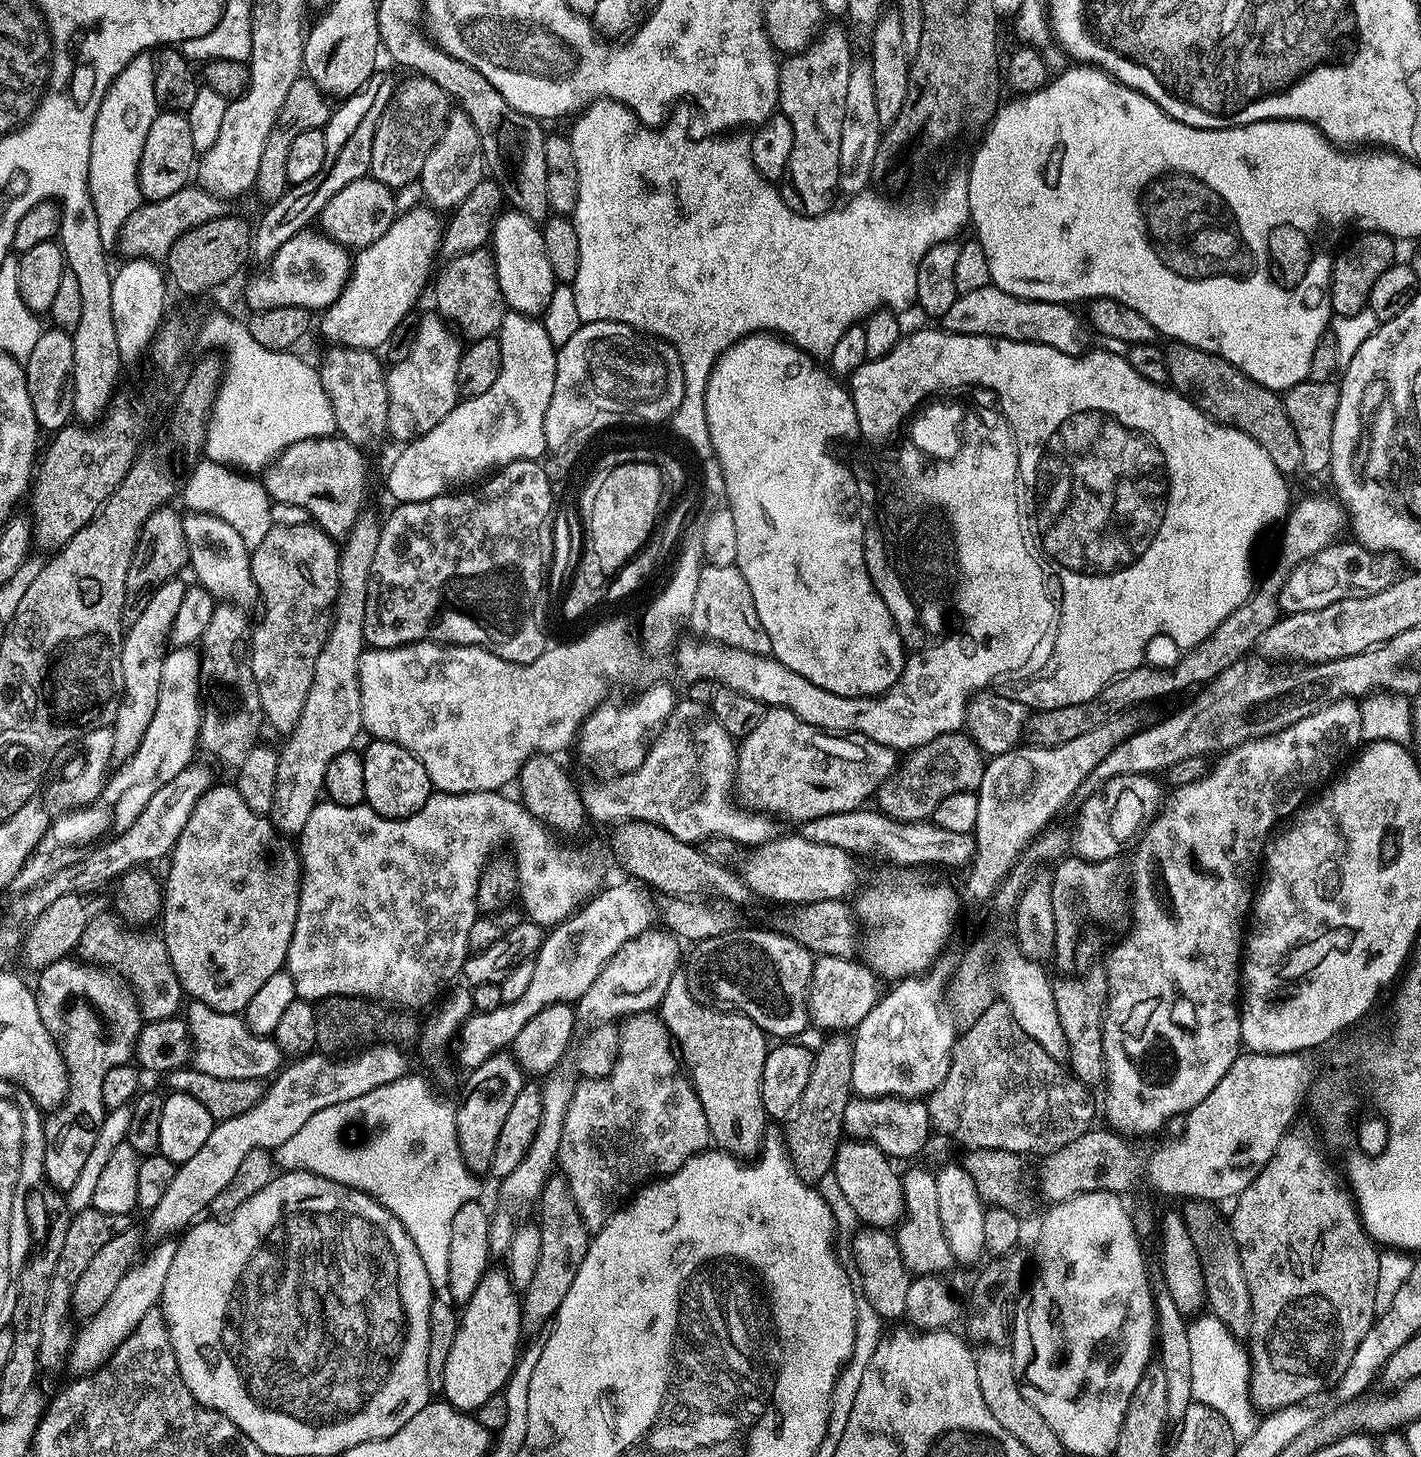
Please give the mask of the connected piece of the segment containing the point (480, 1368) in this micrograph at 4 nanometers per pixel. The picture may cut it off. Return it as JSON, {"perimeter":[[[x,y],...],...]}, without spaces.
{"perimeter":[[[485,1278],[474,1298],[463,1305],[454,1344],[447,1355],[442,1396],[462,1413],[475,1413],[490,1398],[501,1395],[516,1365],[520,1340],[521,1297],[507,1278]]]}

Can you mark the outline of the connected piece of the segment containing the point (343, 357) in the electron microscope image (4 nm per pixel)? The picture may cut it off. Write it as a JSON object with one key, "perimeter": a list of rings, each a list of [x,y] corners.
{"perimeter":[[[332,346],[327,350],[329,352],[325,354],[324,361],[318,364],[318,371],[334,410],[336,432],[354,447],[369,450],[388,432],[388,380],[384,377],[385,365],[375,351],[367,348]]]}

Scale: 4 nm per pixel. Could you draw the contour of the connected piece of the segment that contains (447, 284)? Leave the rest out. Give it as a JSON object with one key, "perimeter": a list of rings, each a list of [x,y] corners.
{"perimeter":[[[481,250],[457,256],[447,267],[436,280],[436,308],[440,311],[441,318],[449,320],[468,342],[497,335],[502,326],[506,305],[498,286],[496,266],[489,253]]]}

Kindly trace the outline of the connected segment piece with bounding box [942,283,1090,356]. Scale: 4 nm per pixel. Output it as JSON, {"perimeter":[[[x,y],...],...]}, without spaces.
{"perimeter":[[[989,283],[982,286],[982,290],[959,293],[954,306],[950,306],[950,310],[946,310],[942,317],[942,328],[949,334],[998,336],[1002,340],[1045,344],[1054,350],[1062,350],[1062,354],[1082,356],[1090,348],[1090,328],[1072,311],[1073,309],[1066,304],[1051,304],[1045,300],[1027,300],[1014,294],[1006,294],[1001,288]]]}

